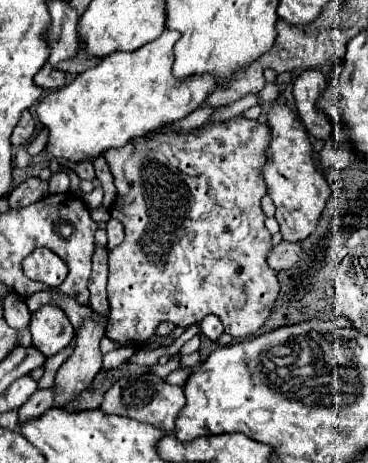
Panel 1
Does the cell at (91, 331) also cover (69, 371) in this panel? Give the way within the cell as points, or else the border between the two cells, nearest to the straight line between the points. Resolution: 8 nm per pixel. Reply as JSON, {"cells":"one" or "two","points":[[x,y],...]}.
{"cells":"one","points":[[79,351]]}

